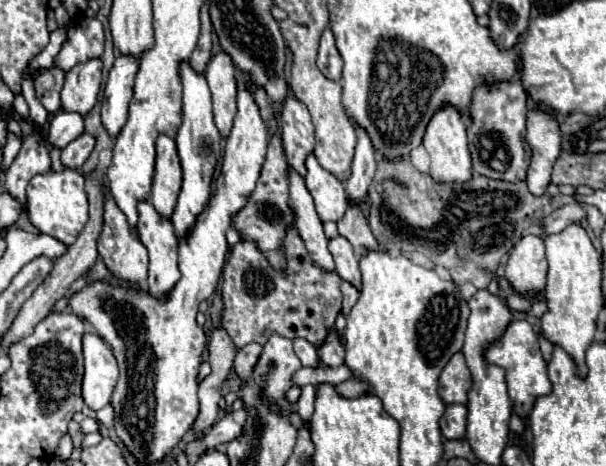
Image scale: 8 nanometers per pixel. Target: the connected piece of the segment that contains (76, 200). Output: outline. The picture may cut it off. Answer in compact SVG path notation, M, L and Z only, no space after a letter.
M64 168L62 172L44 172L30 180L26 188L26 212L30 222L42 232L64 244L76 242L80 230L88 220L88 198L84 190L84 176L76 168Z

